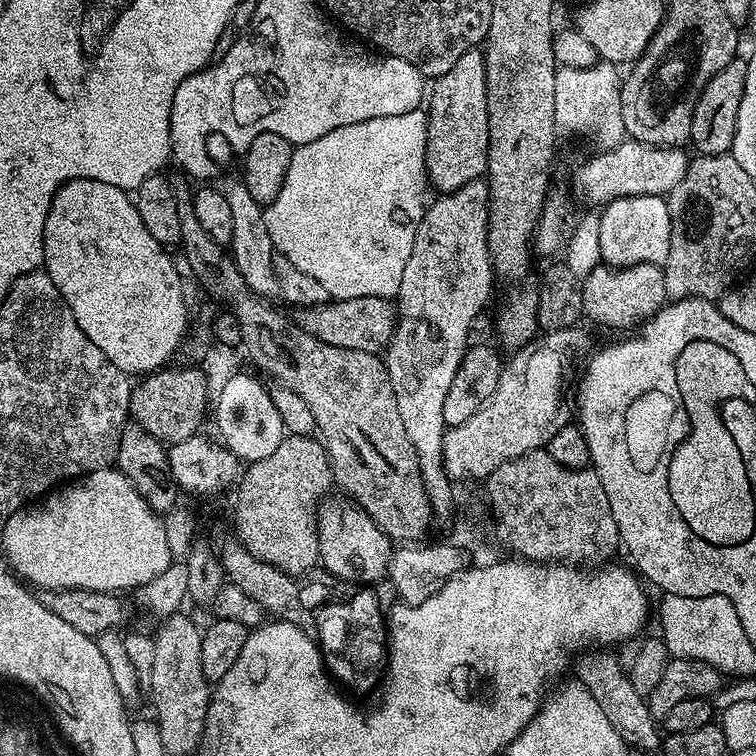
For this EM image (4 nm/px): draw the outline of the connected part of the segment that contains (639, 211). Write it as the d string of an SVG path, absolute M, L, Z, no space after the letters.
M662 196L622 197L605 204L599 213L598 242L602 246L601 261L611 268L635 264L659 264L670 258L670 210Z

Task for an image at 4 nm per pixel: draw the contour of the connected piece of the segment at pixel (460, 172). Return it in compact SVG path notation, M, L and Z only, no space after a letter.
M483 51L462 54L446 74L431 81L426 111L428 133L424 175L427 183L443 194L481 179L488 170L488 83Z

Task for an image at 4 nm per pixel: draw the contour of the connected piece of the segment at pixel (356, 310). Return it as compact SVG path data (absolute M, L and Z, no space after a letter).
M383 296L366 298L333 299L327 304L315 304L301 308L295 313L294 322L306 334L318 338L318 342L330 346L342 346L342 350L362 350L363 352L383 353L392 335L396 333L397 309L391 299Z

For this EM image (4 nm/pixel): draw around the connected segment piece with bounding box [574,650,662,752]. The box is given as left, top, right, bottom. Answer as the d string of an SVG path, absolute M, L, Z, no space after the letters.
M608 650L597 652L600 653L593 660L577 659L575 661L575 679L584 685L584 688L594 698L594 702L598 702L598 706L602 706L602 714L606 714L606 718L610 718L610 726L614 726L614 730L618 730L625 745L632 747L633 744L634 747L641 748L644 752L652 752L655 748L657 751L662 744L662 732L658 727L658 721L650 714L647 699L642 692L640 696L639 690L628 681L627 674L629 673L621 664L619 655L611 656L608 653L611 651Z

